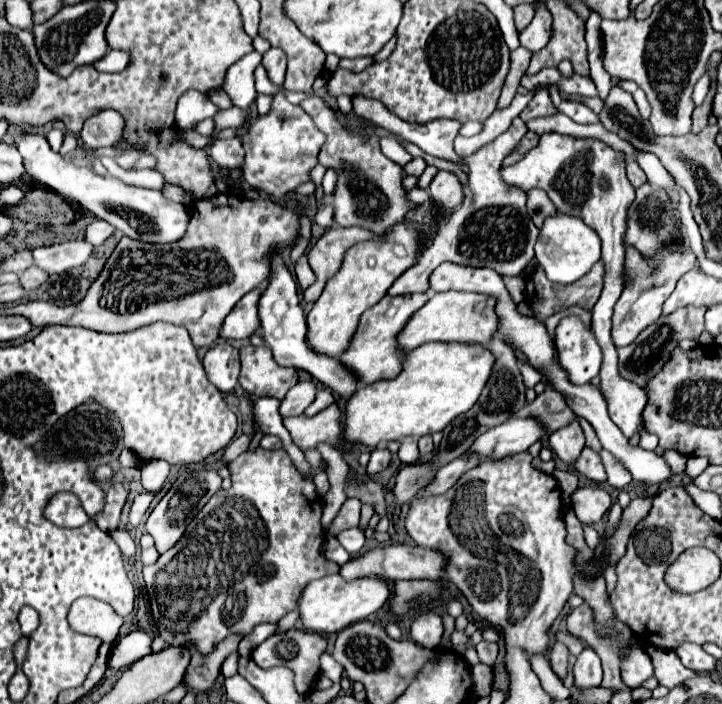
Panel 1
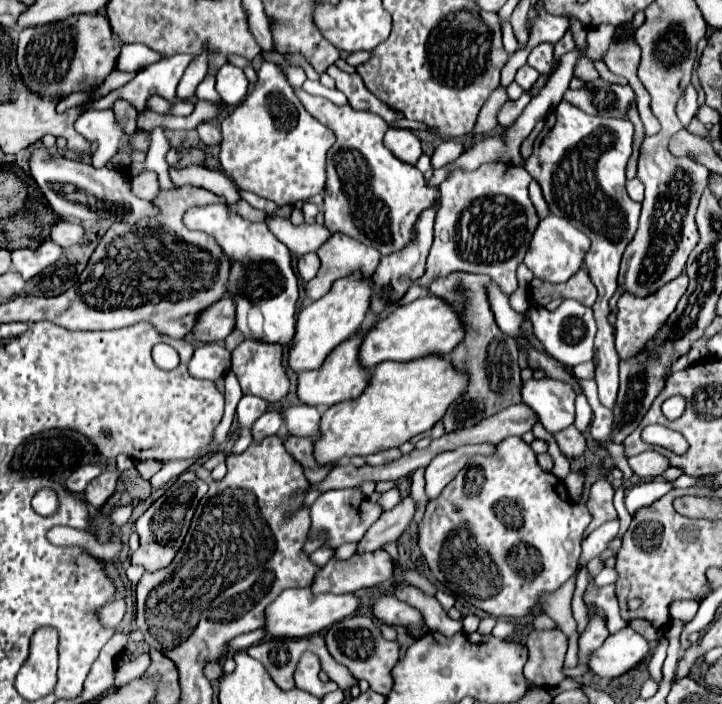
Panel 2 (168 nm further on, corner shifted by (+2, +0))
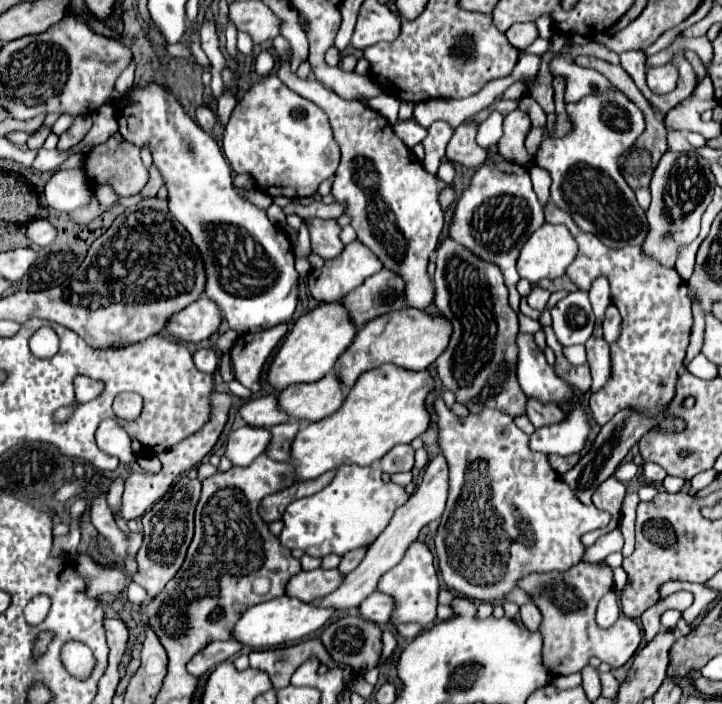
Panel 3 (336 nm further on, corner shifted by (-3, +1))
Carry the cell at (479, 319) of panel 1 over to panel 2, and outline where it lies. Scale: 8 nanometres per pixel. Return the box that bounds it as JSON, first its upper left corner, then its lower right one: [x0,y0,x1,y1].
[361,294,465,368]

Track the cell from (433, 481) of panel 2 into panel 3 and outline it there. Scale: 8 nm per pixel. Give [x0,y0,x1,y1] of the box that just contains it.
[316,455,448,609]

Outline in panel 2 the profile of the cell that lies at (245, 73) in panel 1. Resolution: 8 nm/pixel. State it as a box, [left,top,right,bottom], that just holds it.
[215,64,249,106]

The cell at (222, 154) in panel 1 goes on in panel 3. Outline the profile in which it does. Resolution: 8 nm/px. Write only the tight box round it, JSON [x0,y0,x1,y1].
[196,105,216,131]

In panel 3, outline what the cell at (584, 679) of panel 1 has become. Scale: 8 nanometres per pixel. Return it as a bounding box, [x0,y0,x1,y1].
[596,591,620,629]

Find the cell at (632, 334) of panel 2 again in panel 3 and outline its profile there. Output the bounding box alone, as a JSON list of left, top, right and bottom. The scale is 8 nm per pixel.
[544,207,692,433]

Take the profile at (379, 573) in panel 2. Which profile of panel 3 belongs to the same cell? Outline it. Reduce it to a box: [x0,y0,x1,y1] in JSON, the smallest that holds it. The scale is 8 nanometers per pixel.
[286,569,344,603]

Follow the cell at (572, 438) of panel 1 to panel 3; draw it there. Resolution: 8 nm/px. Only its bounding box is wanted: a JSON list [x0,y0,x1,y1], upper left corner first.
[516,333,574,405]

